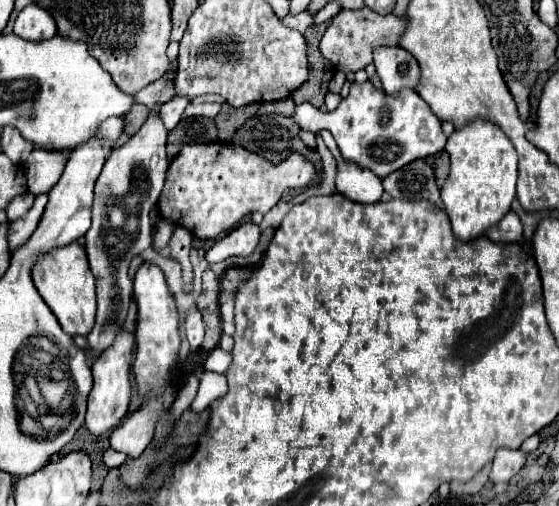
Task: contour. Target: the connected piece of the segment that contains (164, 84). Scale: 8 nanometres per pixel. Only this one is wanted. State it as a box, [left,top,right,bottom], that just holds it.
[134,73,176,113]

